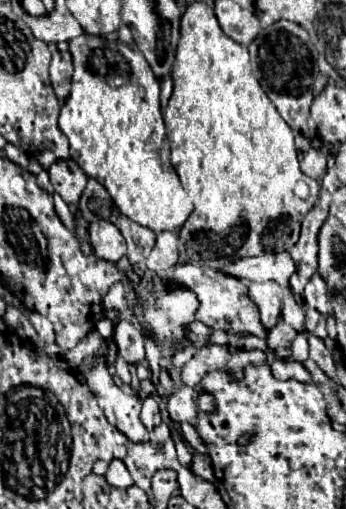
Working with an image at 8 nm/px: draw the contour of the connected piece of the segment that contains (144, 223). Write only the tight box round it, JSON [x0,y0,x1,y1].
[58,37,194,233]

